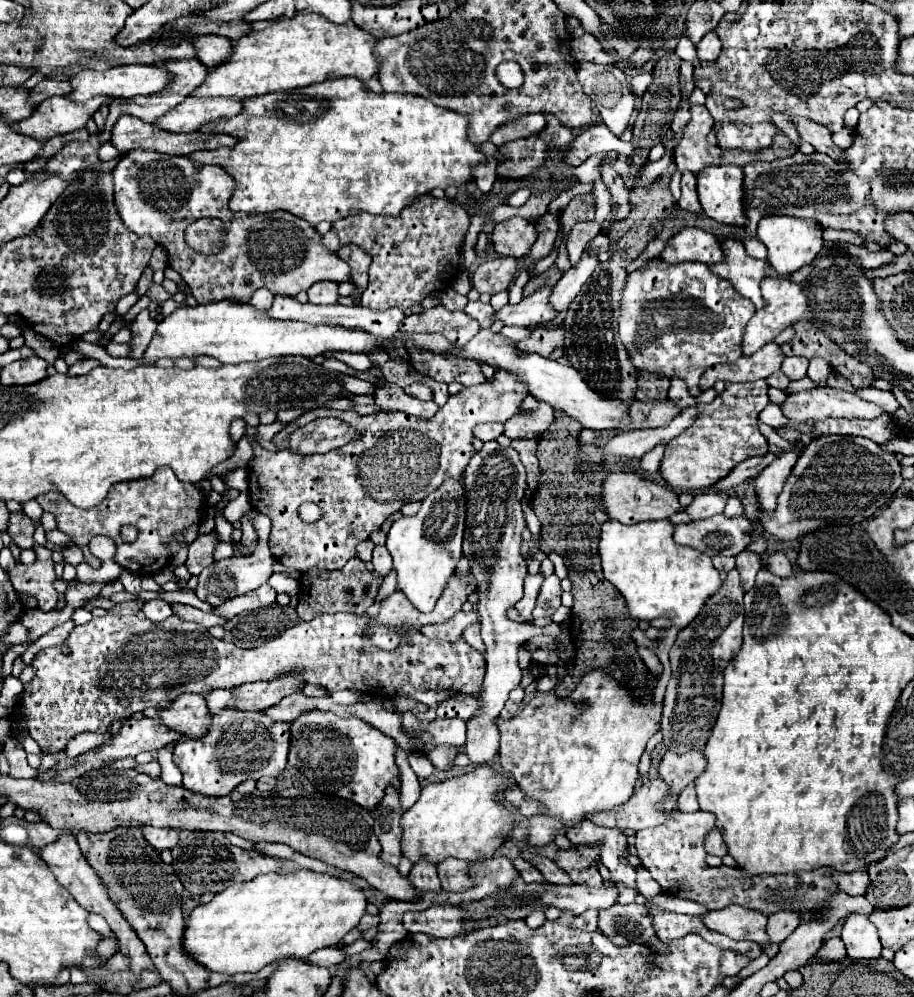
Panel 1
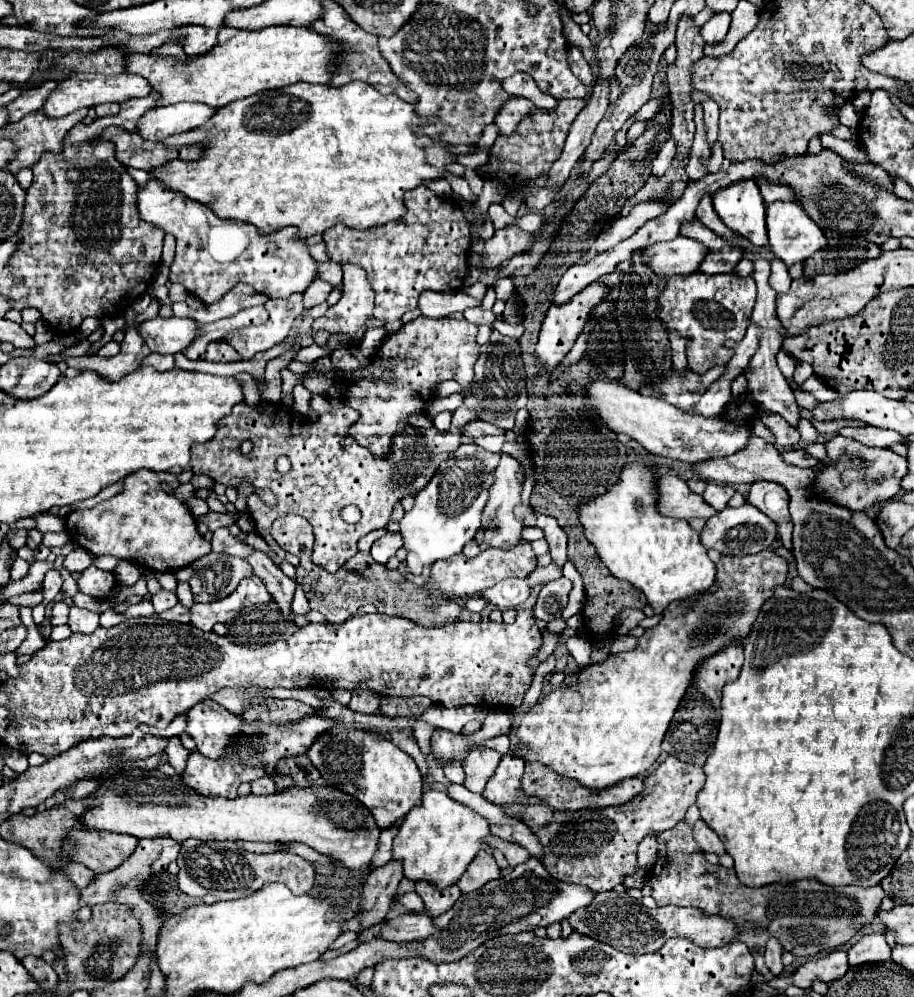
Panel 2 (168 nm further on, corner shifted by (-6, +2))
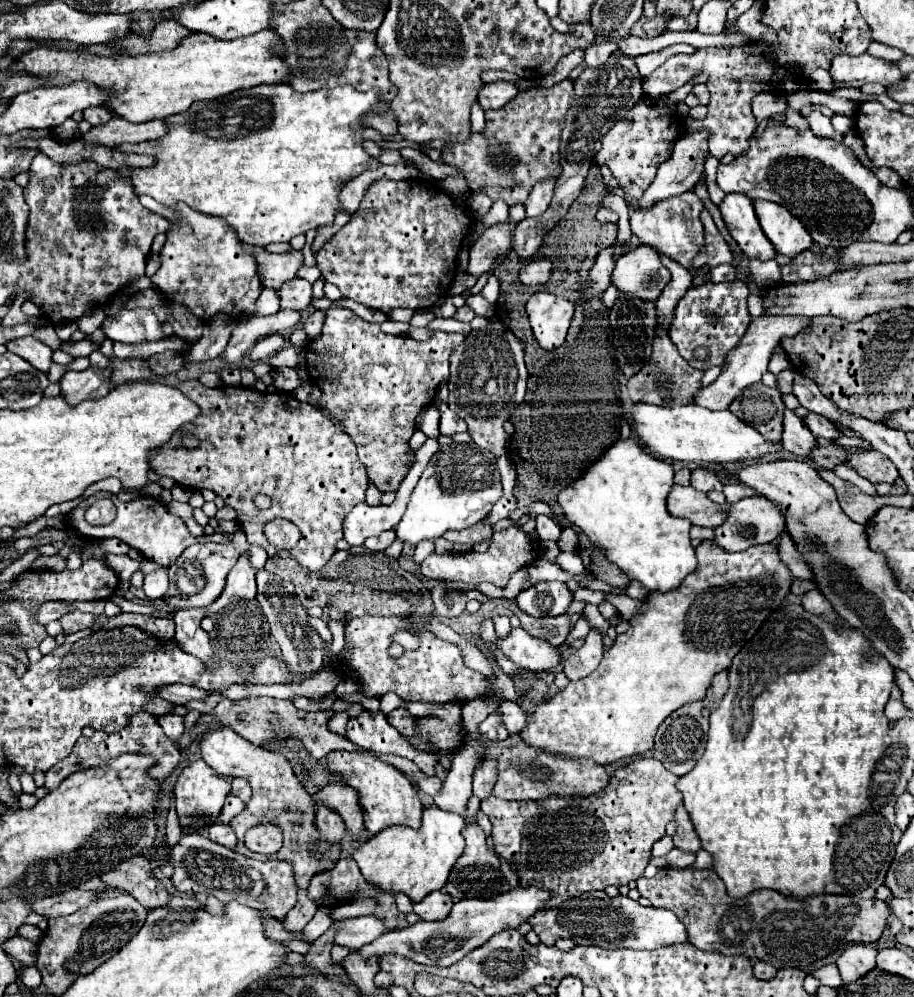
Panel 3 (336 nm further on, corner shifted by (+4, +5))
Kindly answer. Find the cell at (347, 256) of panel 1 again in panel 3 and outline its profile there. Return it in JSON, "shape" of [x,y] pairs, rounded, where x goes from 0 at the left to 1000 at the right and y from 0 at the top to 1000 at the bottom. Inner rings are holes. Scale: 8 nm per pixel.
{"shape":[[[357,311],[352,335],[337,345],[337,351],[346,357],[337,357],[341,359],[341,363],[335,363],[339,381],[344,381],[352,391],[346,409],[350,409],[357,417],[370,421],[376,433],[387,441],[387,445],[392,447],[392,459],[400,467],[405,481],[411,485],[416,493],[433,493],[438,483],[446,475],[446,469],[453,463],[453,459],[446,457],[446,441],[455,431],[455,417],[464,407],[473,403],[481,383],[490,381],[492,353],[505,343],[508,335],[490,333],[475,333],[473,339],[466,343],[457,343],[449,337],[429,337],[420,335],[414,325],[405,325],[392,319],[385,311]]]}

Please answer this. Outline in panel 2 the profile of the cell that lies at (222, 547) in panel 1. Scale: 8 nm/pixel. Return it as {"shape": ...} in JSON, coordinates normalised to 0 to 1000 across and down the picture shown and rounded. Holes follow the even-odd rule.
{"shape":[[[241,529],[233,534],[231,551],[234,554],[256,557],[256,559],[271,559],[271,555],[274,555],[274,549],[267,547],[263,541],[258,541],[252,535],[252,529]]]}

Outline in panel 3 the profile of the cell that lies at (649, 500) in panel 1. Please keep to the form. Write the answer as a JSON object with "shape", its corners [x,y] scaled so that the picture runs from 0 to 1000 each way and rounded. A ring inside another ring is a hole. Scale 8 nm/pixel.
{"shape":[[[740,485],[731,497],[731,514],[740,520],[751,520],[761,528],[783,530],[783,526],[792,524],[796,506],[783,506],[770,493]]]}

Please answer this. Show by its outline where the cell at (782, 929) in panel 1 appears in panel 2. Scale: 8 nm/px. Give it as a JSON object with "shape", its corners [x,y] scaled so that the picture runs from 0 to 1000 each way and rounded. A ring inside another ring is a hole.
{"shape":[[[840,942],[836,962],[838,962],[840,972],[842,972],[847,978],[853,978],[853,976],[858,974],[858,968],[856,968],[853,960],[856,960],[856,948],[851,946],[851,942]]]}

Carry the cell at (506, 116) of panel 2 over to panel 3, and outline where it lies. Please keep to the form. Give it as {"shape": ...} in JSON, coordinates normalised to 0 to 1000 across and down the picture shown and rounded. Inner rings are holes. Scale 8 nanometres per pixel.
{"shape":[[[538,82],[538,84],[530,84],[530,88],[525,88],[523,102],[530,110],[538,110],[538,108],[543,110],[543,108],[549,108],[551,104],[556,104],[565,94],[567,94],[565,84]]]}

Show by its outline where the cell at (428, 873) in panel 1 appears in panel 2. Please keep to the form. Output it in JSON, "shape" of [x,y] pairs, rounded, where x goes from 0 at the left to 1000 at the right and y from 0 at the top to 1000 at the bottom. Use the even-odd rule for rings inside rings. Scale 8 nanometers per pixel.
{"shape":[[[457,884],[453,894],[462,900],[462,904],[466,908],[466,914],[473,920],[479,920],[479,918],[488,916],[497,908],[497,904],[505,898],[499,888],[481,892],[475,886],[466,886],[466,884]]]}

